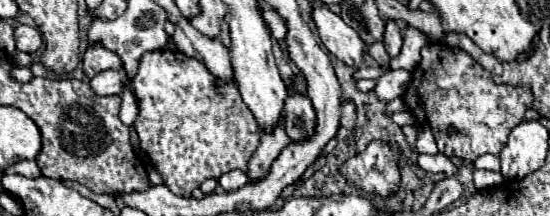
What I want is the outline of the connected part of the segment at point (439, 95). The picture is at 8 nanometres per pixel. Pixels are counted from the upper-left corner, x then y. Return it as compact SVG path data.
M433 42L433 44L429 44L429 46L425 46L425 48L421 50L421 56L423 56L423 58L421 58L419 66L413 70L413 80L411 80L411 84L409 84L409 88L407 88L405 96L403 96L403 100L405 100L405 104L407 104L407 110L415 114L415 118L417 118L419 124L431 126L431 128L435 130L437 146L439 146L439 150L441 150L445 156L449 156L449 158L457 156L457 158L463 158L463 160L477 160L477 158L483 156L483 154L499 154L499 152L503 150L503 146L507 144L509 132L521 122L525 110L531 108L531 90L529 90L527 86L505 86L505 84L495 84L493 78L487 76L487 70L483 70L481 64L477 64L475 60L471 60L471 56L467 56L467 52L453 52L451 48L443 46L441 42Z

